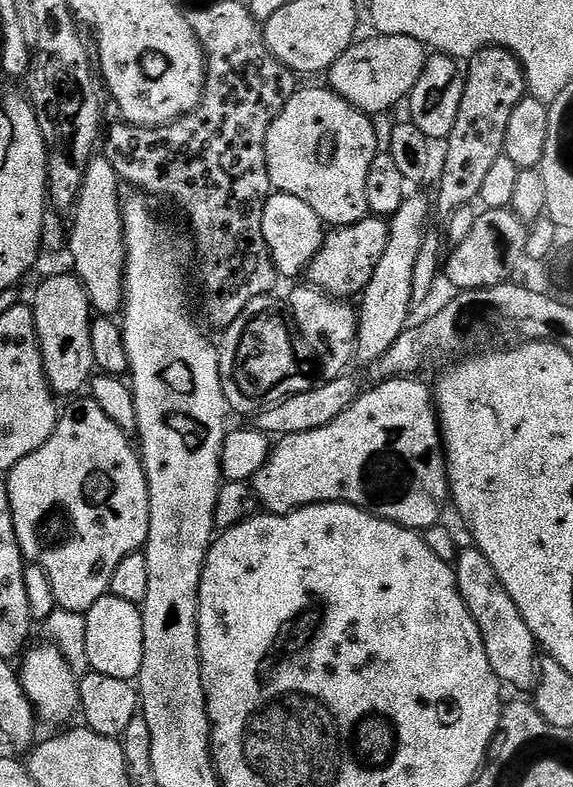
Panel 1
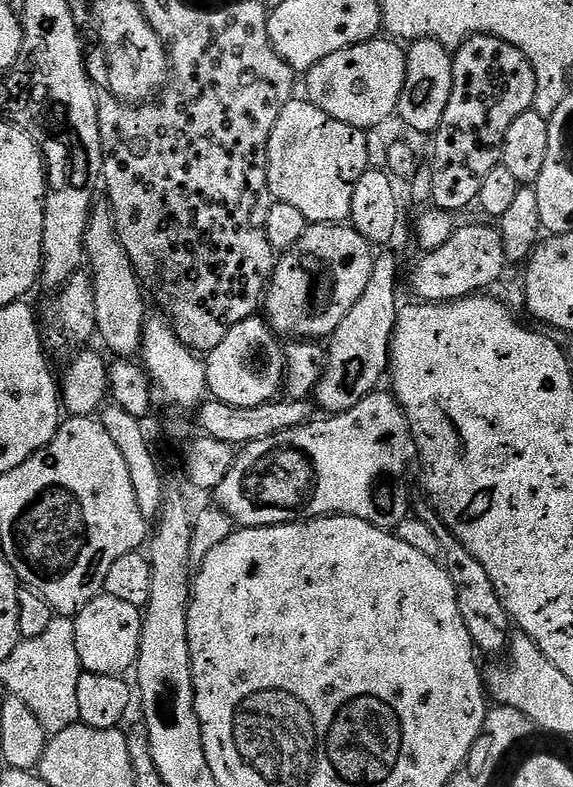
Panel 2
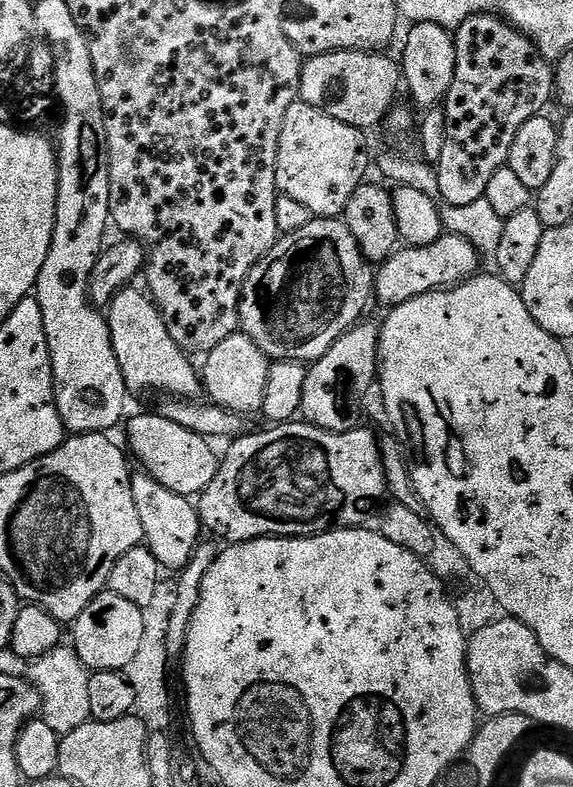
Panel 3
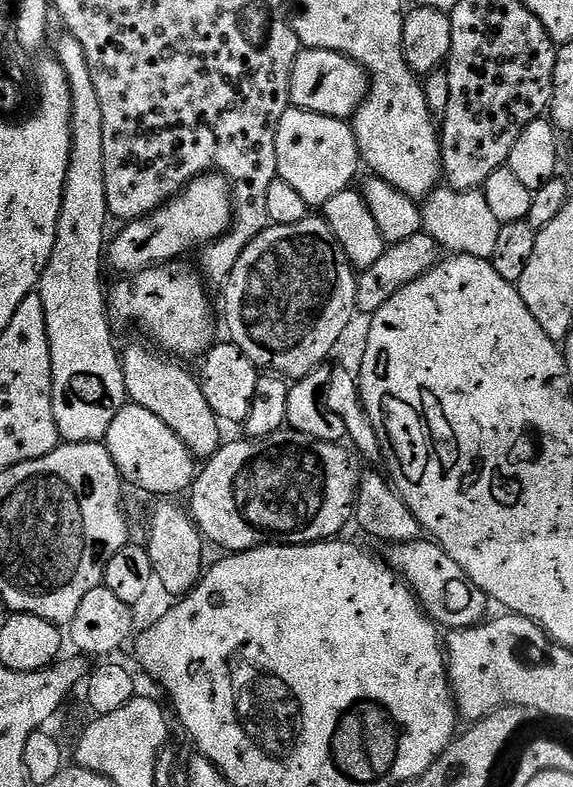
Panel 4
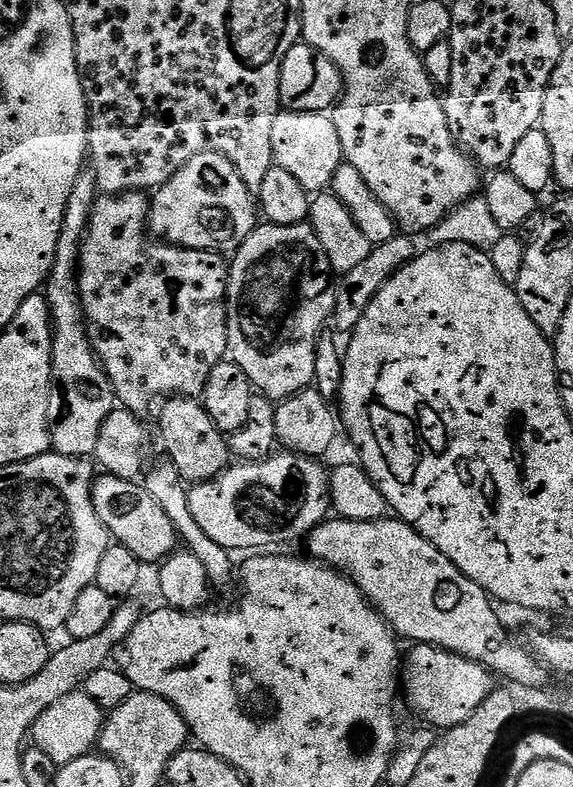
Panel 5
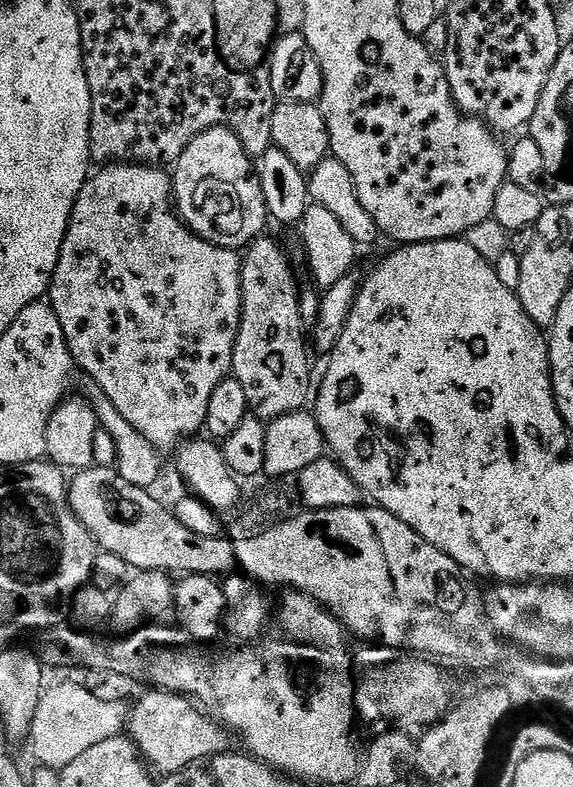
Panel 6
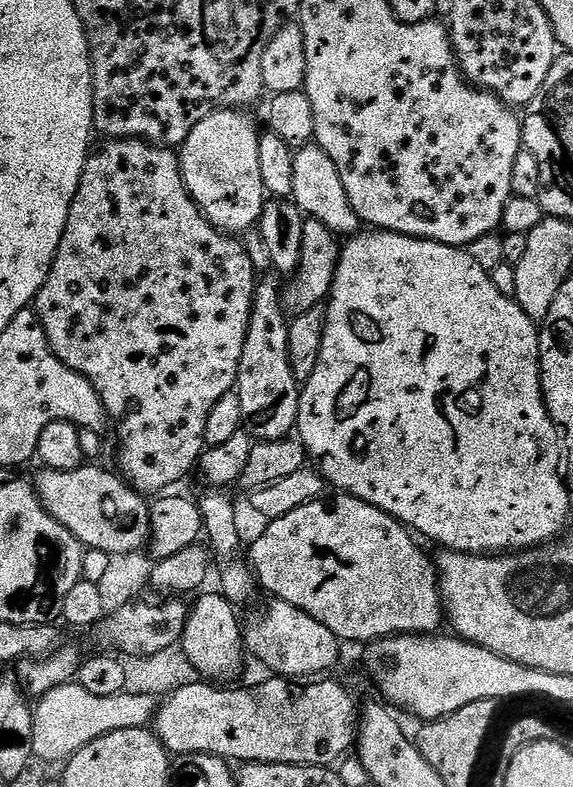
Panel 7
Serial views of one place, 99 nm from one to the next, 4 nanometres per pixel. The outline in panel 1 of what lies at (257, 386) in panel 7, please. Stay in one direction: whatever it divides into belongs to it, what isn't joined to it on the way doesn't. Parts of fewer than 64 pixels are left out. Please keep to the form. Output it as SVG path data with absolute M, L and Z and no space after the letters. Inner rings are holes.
M365 218L360 224L353 224L351 228L338 228L329 231L324 237L324 247L315 260L308 265L306 273L307 279L312 279L311 283L317 289L323 291L325 296L330 296L338 300L347 301L348 296L359 297L364 291L364 287L374 278L374 270L378 262L382 262L382 254L386 251L388 241L389 225L380 218Z

